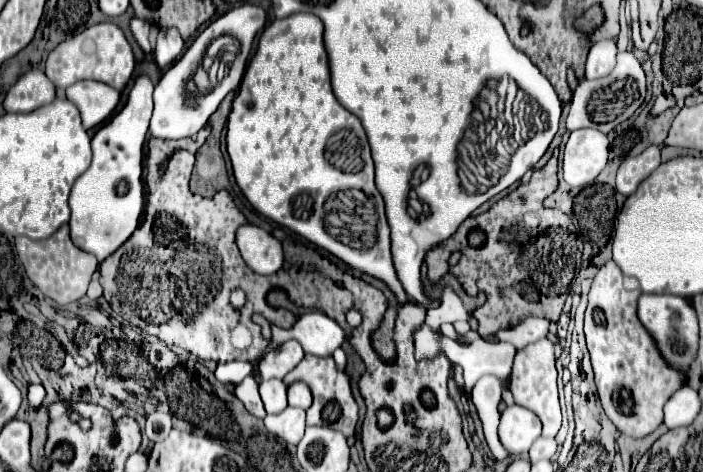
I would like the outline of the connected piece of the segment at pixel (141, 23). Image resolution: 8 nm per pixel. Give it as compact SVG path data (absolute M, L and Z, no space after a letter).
M132 18L130 21L130 29L131 32L143 50L144 54L150 54L153 52L153 48L149 42L149 31L151 28L151 23L145 20L141 20L138 18Z

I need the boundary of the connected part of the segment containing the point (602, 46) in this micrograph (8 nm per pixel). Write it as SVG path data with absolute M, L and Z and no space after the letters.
M615 39L597 41L589 51L585 77L587 79L599 79L599 77L609 75L613 71L613 67L615 67L615 55L617 55Z

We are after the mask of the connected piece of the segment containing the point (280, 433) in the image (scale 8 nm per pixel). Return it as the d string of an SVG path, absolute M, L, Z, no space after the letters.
M287 407L285 411L281 411L277 415L267 415L265 427L269 433L283 439L285 443L297 445L303 437L303 429L305 429L305 411Z

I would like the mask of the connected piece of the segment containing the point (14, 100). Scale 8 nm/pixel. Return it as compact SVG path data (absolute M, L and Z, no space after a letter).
M31 69L23 73L7 91L3 107L7 113L29 113L55 99L55 87L43 71Z

